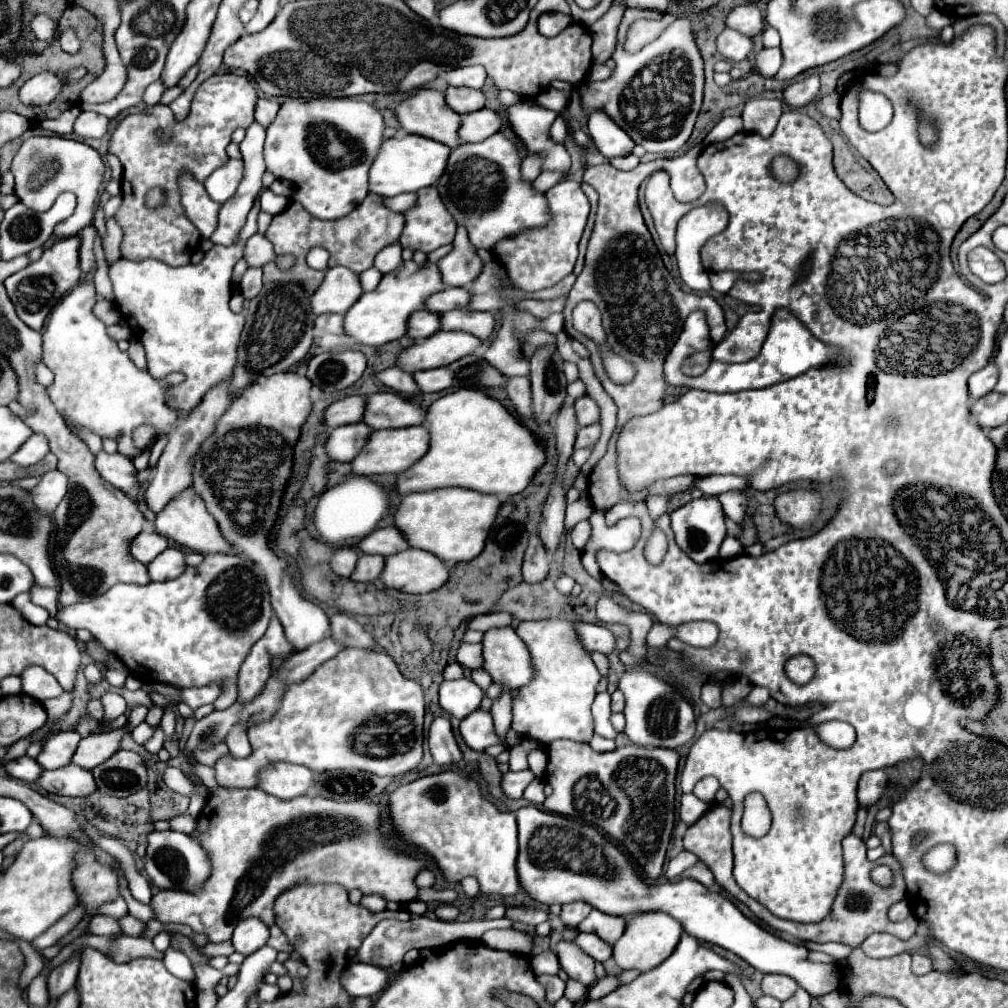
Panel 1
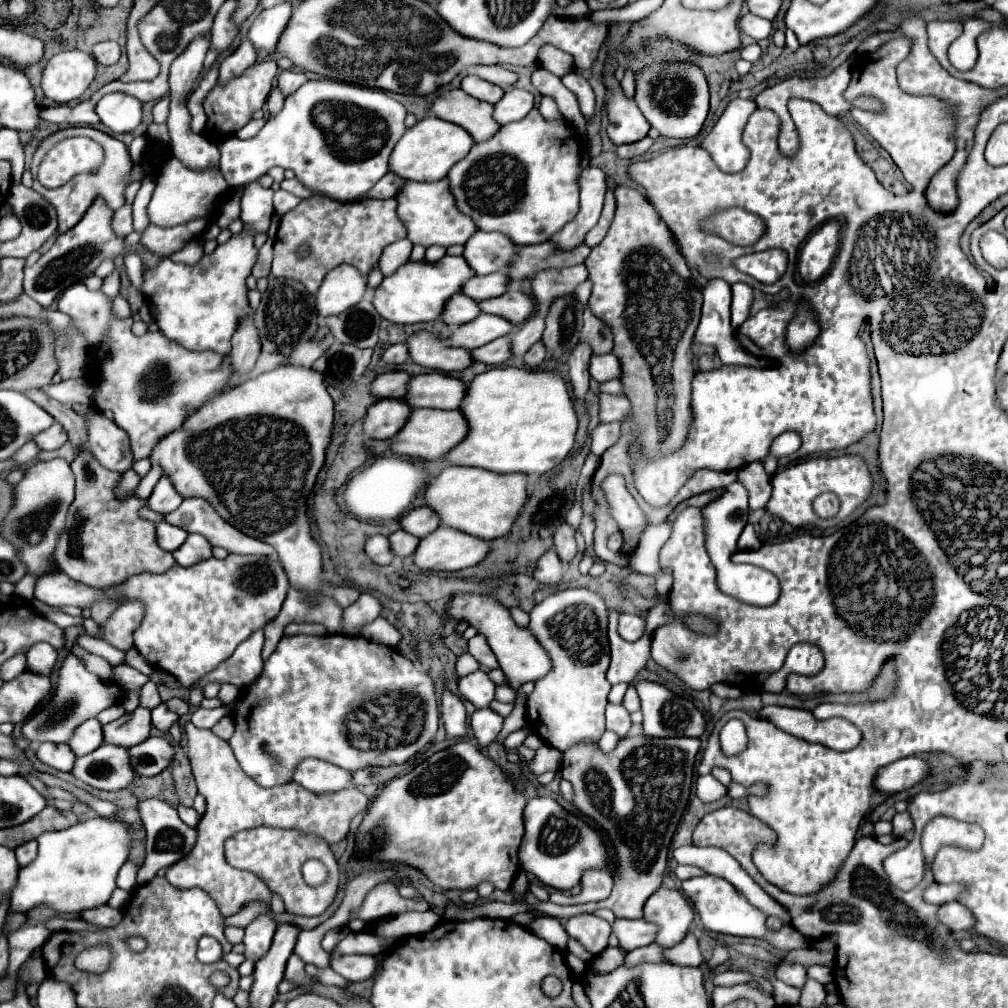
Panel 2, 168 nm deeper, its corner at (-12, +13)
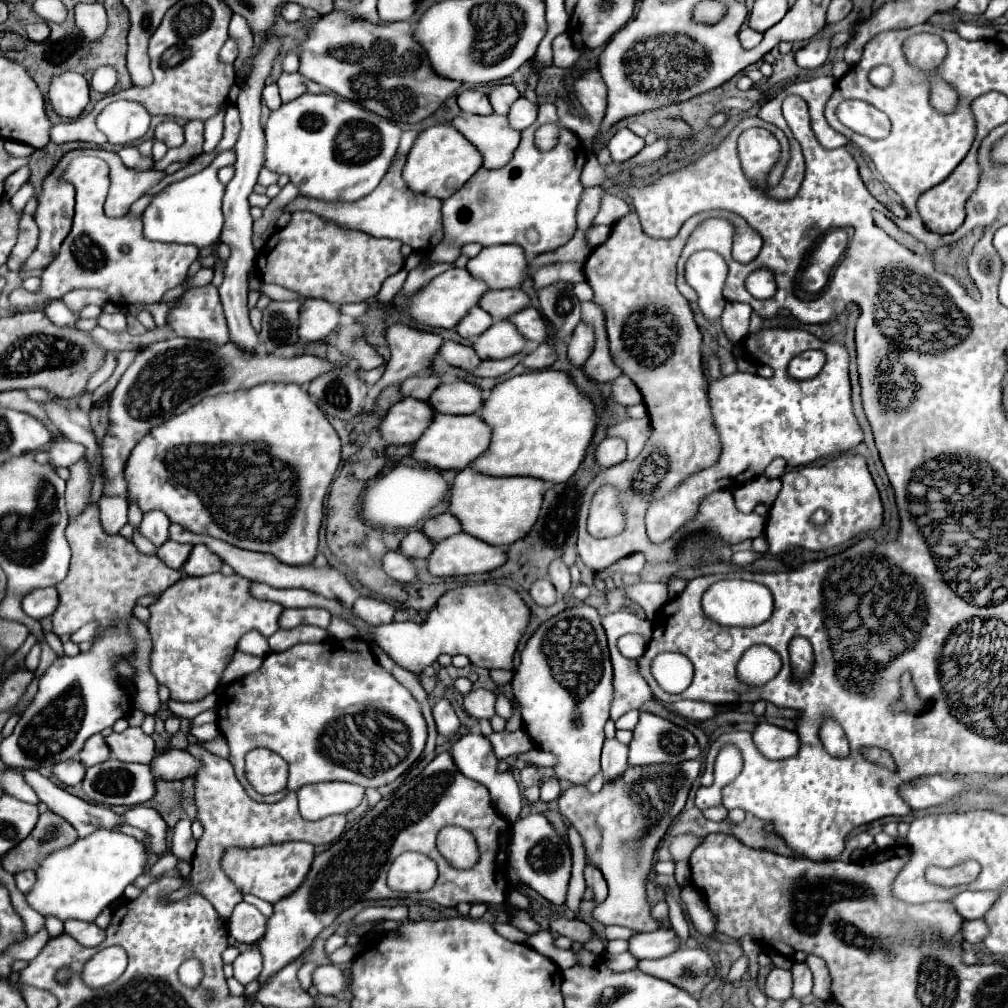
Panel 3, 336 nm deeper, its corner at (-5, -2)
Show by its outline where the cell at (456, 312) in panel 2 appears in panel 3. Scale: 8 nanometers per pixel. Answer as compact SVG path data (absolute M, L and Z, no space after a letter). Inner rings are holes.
M472 307L472 313L468 315L468 319L460 321L456 325L456 331L462 335L462 337L478 337L482 335L490 325L492 325L492 317L480 309L480 307Z

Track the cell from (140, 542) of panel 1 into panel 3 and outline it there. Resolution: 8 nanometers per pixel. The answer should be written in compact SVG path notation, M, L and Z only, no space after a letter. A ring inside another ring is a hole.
M166 541L164 547L158 549L158 557L170 567L170 569L182 569L182 565L188 561L192 551L192 545L182 545L176 541Z

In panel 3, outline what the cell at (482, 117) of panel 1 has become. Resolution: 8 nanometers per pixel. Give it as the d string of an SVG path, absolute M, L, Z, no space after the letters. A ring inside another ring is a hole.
M520 97L508 113L510 127L514 127L516 131L522 131L522 129L530 127L536 121L536 117L538 117L538 105L528 101L526 97Z

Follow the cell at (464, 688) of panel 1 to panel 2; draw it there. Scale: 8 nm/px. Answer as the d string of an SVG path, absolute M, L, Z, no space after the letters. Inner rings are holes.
M483 670L459 678L457 686L459 686L459 694L467 698L475 708L485 708L495 698L495 684L489 680L487 672Z

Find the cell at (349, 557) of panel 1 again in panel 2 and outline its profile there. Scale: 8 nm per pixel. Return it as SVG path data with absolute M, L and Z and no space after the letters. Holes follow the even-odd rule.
M379 534L377 536L371 536L365 542L365 554L375 564L391 564L393 562L393 556L391 556L391 550L389 550L389 544L387 544L387 538L385 536L379 536Z

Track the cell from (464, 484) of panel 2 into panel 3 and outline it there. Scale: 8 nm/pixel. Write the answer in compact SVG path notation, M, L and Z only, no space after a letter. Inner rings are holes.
M466 467L454 479L450 511L460 515L466 533L486 543L508 547L532 531L540 515L544 491L544 481L536 477L492 477Z

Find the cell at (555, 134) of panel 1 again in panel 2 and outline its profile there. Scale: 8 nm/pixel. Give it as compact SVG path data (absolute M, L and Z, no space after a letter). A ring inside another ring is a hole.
M545 96L545 98L541 100L539 112L543 114L545 120L563 120L563 114L559 112L559 108L557 108L557 104L555 104L553 98L547 98L547 96Z

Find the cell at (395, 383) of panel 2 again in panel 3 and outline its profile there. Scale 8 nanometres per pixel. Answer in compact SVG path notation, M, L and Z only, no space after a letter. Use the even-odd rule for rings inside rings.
M416 375L402 383L402 395L426 401L440 383L442 383L442 379L436 375Z

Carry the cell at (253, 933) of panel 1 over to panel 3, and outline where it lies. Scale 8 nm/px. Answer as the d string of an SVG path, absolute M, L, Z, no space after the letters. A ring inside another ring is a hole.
M258 949L242 951L234 961L234 979L238 979L242 985L248 985L250 981L258 979L262 971L262 955Z

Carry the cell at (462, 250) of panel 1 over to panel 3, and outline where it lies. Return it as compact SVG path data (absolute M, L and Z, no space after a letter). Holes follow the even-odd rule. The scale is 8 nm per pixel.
M492 245L470 259L466 269L484 279L490 289L514 289L524 283L528 261L518 245Z

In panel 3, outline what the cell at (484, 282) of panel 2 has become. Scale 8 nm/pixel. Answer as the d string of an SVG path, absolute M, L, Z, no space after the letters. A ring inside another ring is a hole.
M504 289L504 291L488 291L480 299L480 307L492 315L492 319L508 319L516 311L522 311L530 305L528 295L522 289Z

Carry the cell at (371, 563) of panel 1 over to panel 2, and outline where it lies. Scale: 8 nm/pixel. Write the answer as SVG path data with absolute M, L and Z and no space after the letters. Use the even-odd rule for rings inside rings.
M397 530L389 536L389 544L391 544L391 552L395 558L407 558L415 552L415 544L419 542L419 538L403 532L403 530Z

